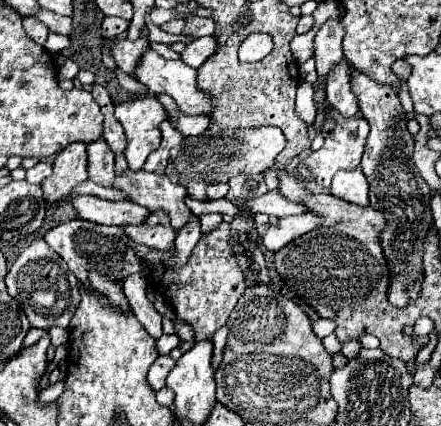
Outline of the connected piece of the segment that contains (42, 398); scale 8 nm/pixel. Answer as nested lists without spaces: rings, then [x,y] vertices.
[[[59,381],[39,391],[37,403],[39,403],[39,405],[47,405],[47,403],[51,403],[51,401],[57,401],[59,395],[64,391],[64,384],[64,381]]]

